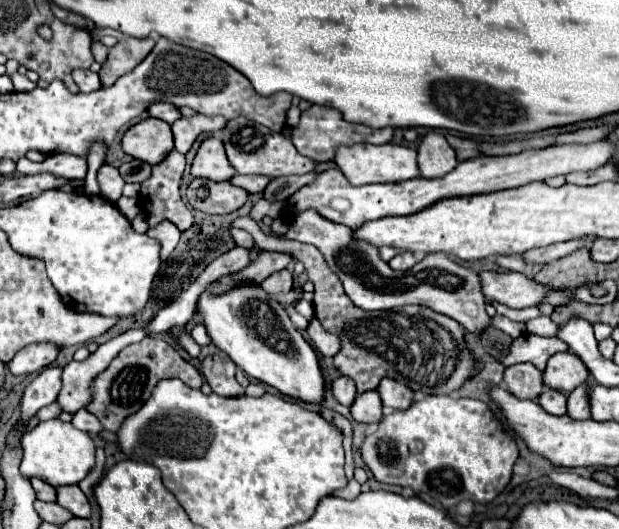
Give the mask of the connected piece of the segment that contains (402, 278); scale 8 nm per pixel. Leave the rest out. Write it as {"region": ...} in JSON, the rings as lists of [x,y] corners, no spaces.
{"region":[[[314,210],[298,214],[284,238],[316,246],[324,254],[332,272],[342,280],[348,298],[362,310],[392,310],[406,304],[418,304],[454,318],[460,326],[476,336],[484,334],[490,326],[490,318],[486,314],[486,298],[482,302],[480,276],[464,266],[458,266],[444,254],[428,254],[410,270],[396,272],[380,258],[376,246],[364,240],[356,240],[348,226],[334,224]]]}

